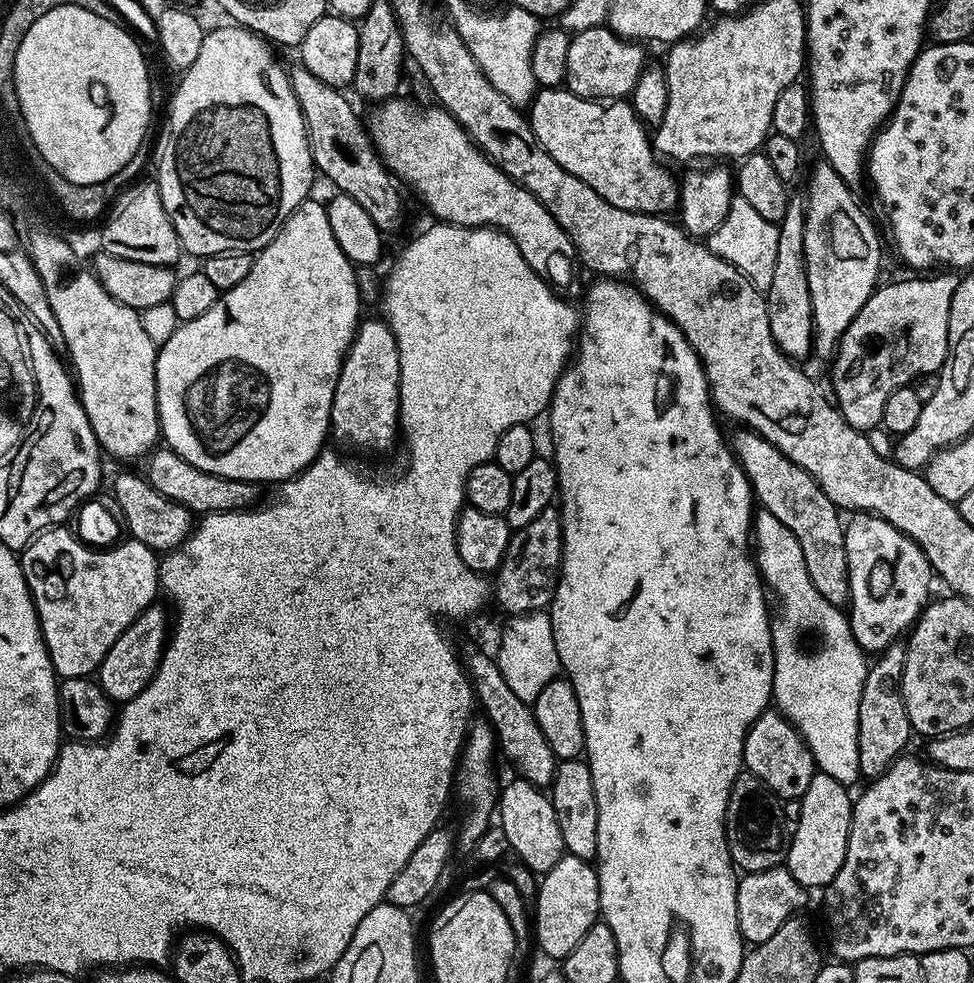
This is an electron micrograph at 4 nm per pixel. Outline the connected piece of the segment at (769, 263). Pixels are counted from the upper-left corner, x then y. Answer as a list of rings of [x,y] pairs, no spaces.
[[[739,194],[733,195],[730,202],[730,214],[714,230],[706,240],[708,249],[718,258],[730,262],[730,266],[737,268],[757,290],[767,293],[771,280],[774,278],[774,265],[778,255],[778,227],[775,224],[766,222],[761,218],[746,198]]]

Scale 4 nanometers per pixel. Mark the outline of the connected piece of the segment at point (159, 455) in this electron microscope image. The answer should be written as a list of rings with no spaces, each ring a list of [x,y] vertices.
[[[166,446],[157,447],[150,452],[145,463],[147,464],[144,476],[151,487],[164,497],[186,506],[195,515],[205,516],[210,513],[243,511],[257,501],[255,499],[258,496],[257,488],[259,487],[253,481],[226,479],[200,471]]]

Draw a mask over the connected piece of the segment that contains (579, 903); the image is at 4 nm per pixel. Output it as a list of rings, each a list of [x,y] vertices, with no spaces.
[[[565,854],[549,872],[543,873],[541,880],[544,881],[536,892],[536,904],[534,900],[534,940],[546,955],[560,962],[582,942],[586,930],[590,930],[600,916],[596,869],[589,861]]]

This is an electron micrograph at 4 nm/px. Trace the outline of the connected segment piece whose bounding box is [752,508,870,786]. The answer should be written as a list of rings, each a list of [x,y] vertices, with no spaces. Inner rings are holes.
[[[760,508],[755,513],[752,522],[752,536],[754,537],[754,563],[760,570],[760,575],[767,587],[774,595],[780,599],[780,624],[775,625],[772,633],[772,661],[774,662],[774,674],[772,675],[772,700],[774,701],[775,711],[781,716],[785,716],[800,731],[800,736],[806,742],[806,746],[810,750],[810,754],[814,758],[817,769],[825,772],[830,778],[834,778],[838,782],[842,782],[845,786],[852,786],[855,780],[861,779],[860,767],[858,766],[858,702],[862,698],[862,686],[866,682],[866,674],[870,667],[869,657],[861,651],[856,639],[852,634],[852,626],[847,615],[844,616],[837,605],[826,602],[826,598],[822,598],[822,594],[814,587],[814,582],[810,582],[810,573],[806,570],[806,557],[802,555],[802,546],[798,546],[798,538],[794,538],[790,534],[790,530],[786,530],[786,526],[782,526],[782,522],[778,522],[778,518],[774,518],[774,514],[770,514],[770,510]],[[809,632],[810,635],[816,636],[816,653],[813,656],[807,656],[804,648],[800,645],[800,636],[804,636]]]

